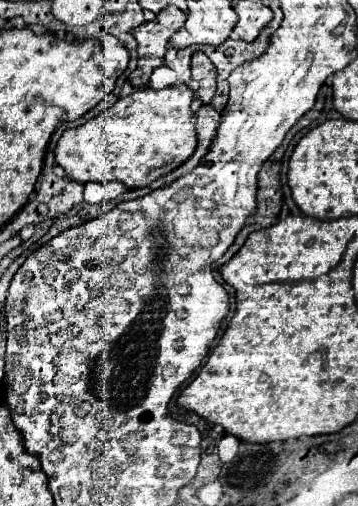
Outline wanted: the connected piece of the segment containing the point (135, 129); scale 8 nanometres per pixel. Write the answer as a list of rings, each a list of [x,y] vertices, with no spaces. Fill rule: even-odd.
[[[187,85],[165,87],[159,91],[153,87],[139,89],[133,95],[119,99],[117,103],[113,103],[109,109],[89,119],[87,123],[67,129],[55,147],[55,161],[57,165],[63,167],[65,175],[73,181],[81,181],[81,183],[119,181],[129,189],[151,185],[153,181],[173,171],[175,167],[181,167],[197,149],[197,131],[195,131],[193,111],[191,111],[193,99],[195,93]]]

